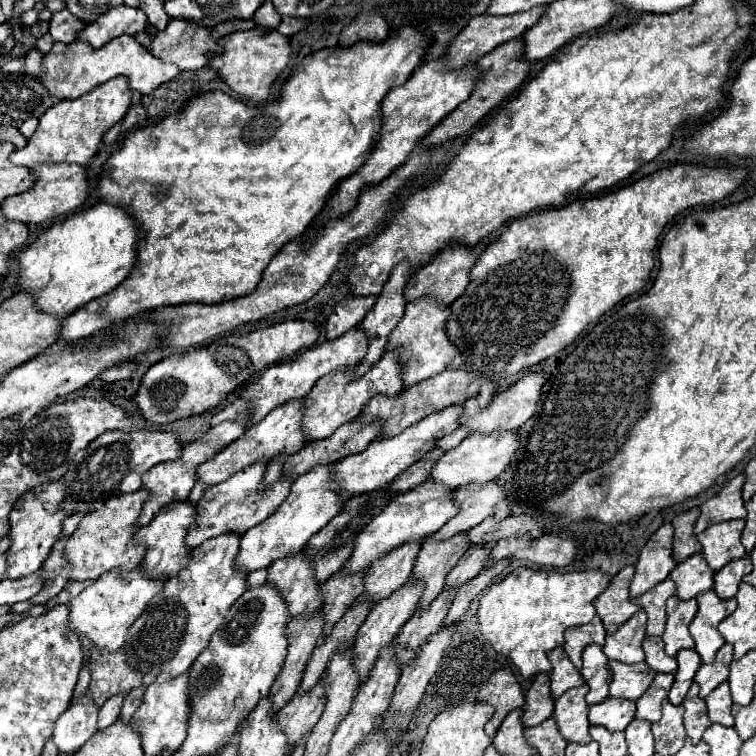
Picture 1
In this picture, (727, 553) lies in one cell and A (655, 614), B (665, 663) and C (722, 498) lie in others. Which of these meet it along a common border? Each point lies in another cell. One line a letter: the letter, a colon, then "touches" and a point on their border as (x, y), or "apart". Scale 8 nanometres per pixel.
A: apart
B: apart
C: touches (719, 522)

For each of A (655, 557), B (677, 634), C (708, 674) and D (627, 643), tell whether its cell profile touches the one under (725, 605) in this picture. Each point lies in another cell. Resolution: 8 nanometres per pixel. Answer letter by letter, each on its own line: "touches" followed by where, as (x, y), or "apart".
A: apart
B: touches (690, 623)
C: touches (715, 656)
D: apart

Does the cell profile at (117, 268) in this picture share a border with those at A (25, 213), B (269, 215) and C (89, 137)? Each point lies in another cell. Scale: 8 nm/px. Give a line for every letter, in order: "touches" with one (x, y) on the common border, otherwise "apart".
A: touches (63, 216)
B: touches (136, 243)
C: apart

